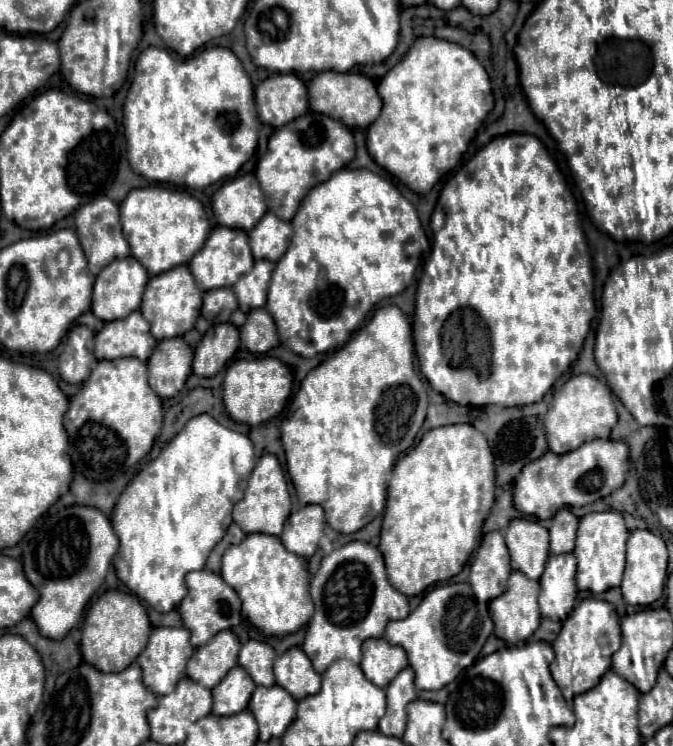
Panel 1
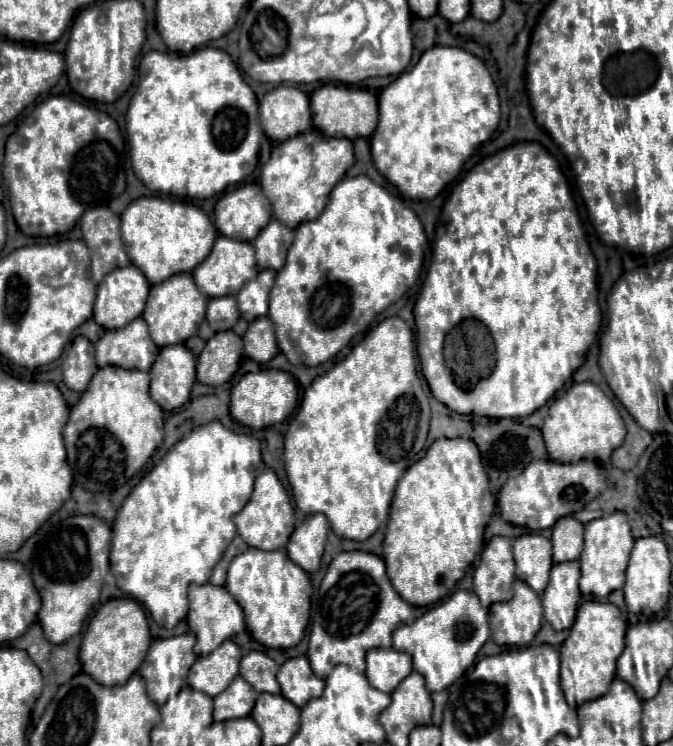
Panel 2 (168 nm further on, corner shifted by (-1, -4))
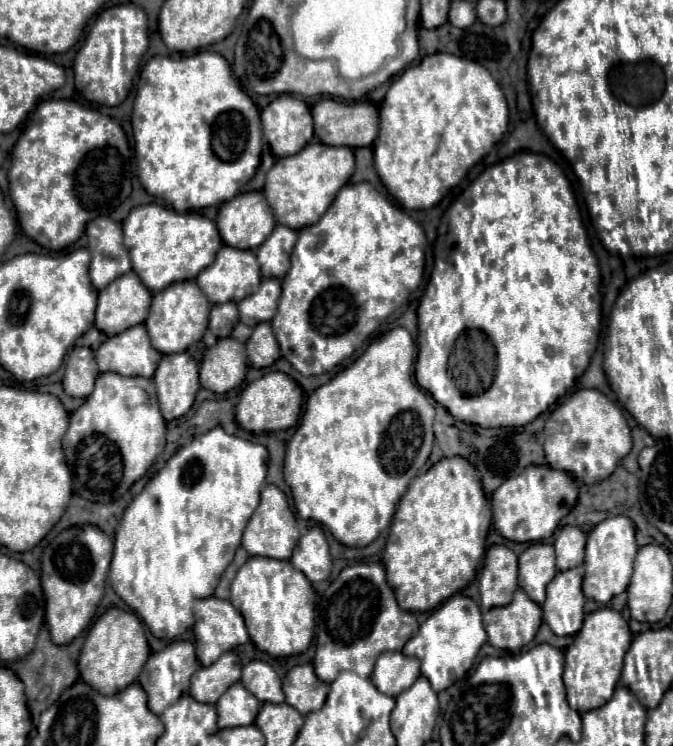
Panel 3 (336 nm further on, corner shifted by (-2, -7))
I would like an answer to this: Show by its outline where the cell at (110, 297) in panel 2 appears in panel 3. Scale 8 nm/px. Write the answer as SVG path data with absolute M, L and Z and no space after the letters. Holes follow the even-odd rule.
M134 272L118 276L98 294L96 328L108 336L116 336L142 324L148 316L150 300L150 290Z

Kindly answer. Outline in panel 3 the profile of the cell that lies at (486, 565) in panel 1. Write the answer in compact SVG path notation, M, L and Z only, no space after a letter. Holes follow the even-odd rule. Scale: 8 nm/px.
M490 546L480 574L480 600L484 608L506 606L516 592L518 556L508 546Z

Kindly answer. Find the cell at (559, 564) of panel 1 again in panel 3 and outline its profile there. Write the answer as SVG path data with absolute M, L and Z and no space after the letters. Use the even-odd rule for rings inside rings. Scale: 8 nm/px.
M576 566L558 572L548 584L548 596L542 604L544 620L556 636L576 634L584 620L584 594L582 594L584 568Z

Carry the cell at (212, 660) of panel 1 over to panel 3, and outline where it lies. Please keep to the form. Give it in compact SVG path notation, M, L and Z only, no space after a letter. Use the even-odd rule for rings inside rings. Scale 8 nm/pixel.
M224 652L214 664L210 666L200 666L190 680L190 694L198 702L208 702L216 704L218 698L232 686L234 682L240 680L240 658L234 652Z

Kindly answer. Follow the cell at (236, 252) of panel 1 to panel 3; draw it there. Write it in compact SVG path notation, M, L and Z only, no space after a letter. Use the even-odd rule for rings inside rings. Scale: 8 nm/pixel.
M226 244L218 250L216 260L208 268L204 268L196 278L196 284L200 286L200 290L204 290L204 294L212 304L240 302L248 294L254 294L260 282L262 278L260 278L260 266L256 262L256 254L252 250L238 250Z

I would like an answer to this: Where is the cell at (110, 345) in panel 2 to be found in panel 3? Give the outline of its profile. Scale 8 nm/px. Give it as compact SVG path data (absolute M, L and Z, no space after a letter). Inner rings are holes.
M144 324L108 338L96 352L100 372L152 378L162 354L152 348Z

